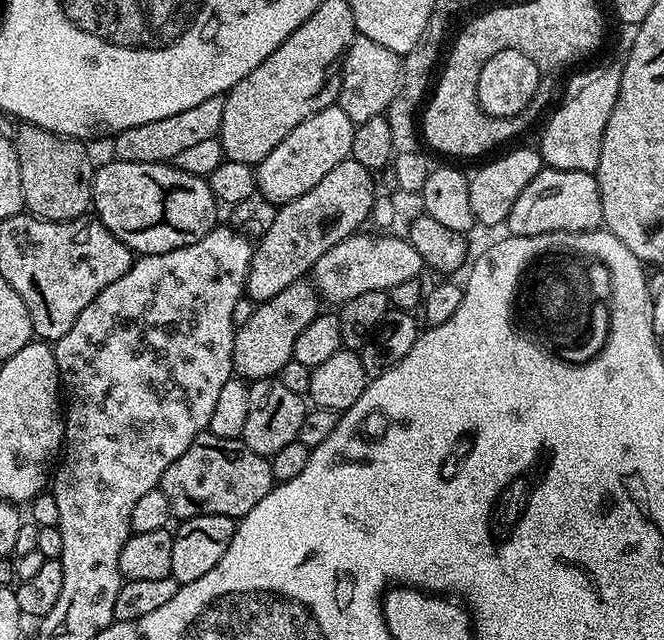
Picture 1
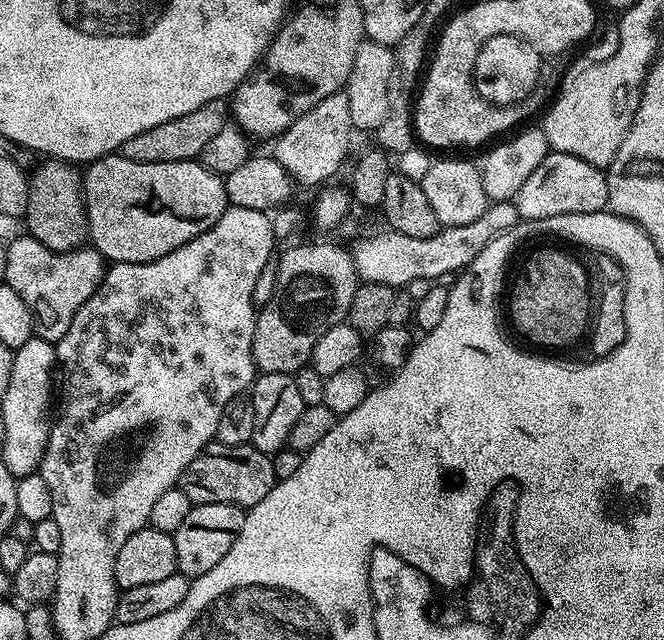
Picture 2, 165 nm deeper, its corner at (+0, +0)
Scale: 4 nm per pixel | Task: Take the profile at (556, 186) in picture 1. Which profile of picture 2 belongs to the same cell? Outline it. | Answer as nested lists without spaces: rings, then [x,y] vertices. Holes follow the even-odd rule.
[[[549,151],[548,156],[542,158],[542,166],[526,178],[514,203],[526,220],[554,218],[554,214],[603,212],[608,208],[608,178],[605,169],[590,166],[590,162],[574,158],[574,154]]]

